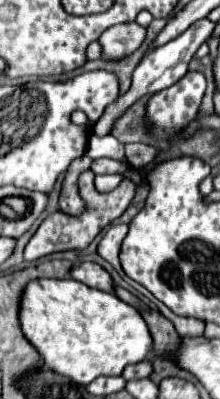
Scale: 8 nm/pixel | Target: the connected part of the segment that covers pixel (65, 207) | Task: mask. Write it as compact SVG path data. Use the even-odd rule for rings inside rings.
M81 156L77 158L77 162L73 162L73 166L69 166L63 180L61 198L59 198L61 212L69 216L77 216L77 214L83 214L83 210L87 210L87 202L79 194L79 176L83 174L83 170L91 170L91 164L93 160L89 156Z

